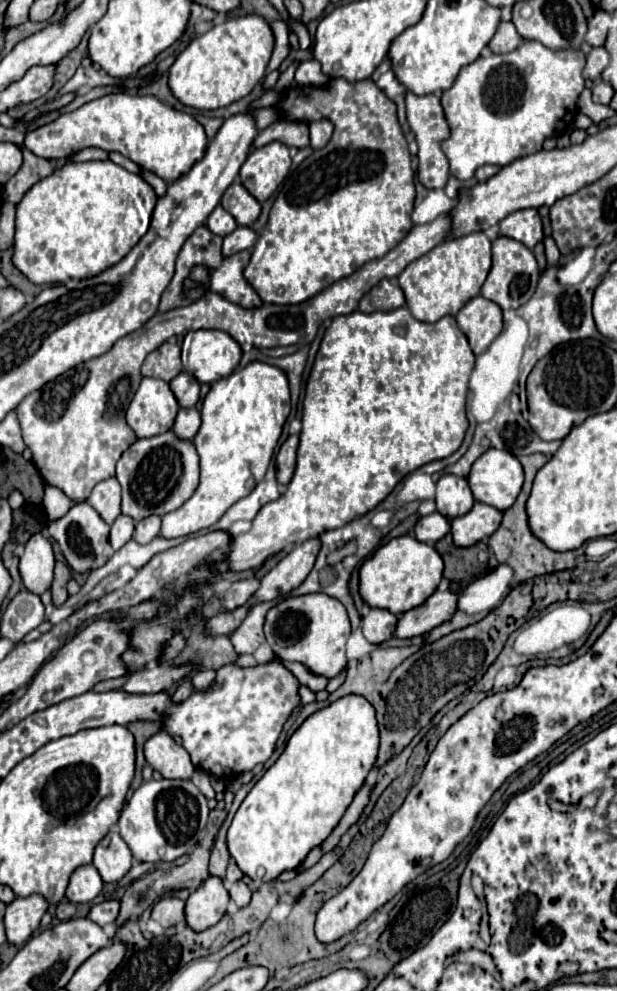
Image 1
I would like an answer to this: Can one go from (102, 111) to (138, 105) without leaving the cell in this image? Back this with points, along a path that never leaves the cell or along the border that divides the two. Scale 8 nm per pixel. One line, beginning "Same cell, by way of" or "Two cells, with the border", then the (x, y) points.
Same cell, by way of (120, 107)

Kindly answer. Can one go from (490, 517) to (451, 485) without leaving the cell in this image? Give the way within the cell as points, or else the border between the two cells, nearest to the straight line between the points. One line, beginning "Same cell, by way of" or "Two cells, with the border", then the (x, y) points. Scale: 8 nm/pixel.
Two cells, with the border (451, 521), (454, 518), (457, 518), (458, 516), (464, 516), (464, 514), (470, 512), (470, 510), (472, 510), (472, 506), (475, 504), (475, 501)

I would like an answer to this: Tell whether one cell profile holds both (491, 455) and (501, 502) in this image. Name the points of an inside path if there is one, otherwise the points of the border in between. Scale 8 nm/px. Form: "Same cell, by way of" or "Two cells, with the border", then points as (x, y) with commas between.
Same cell, by way of (491, 479)

